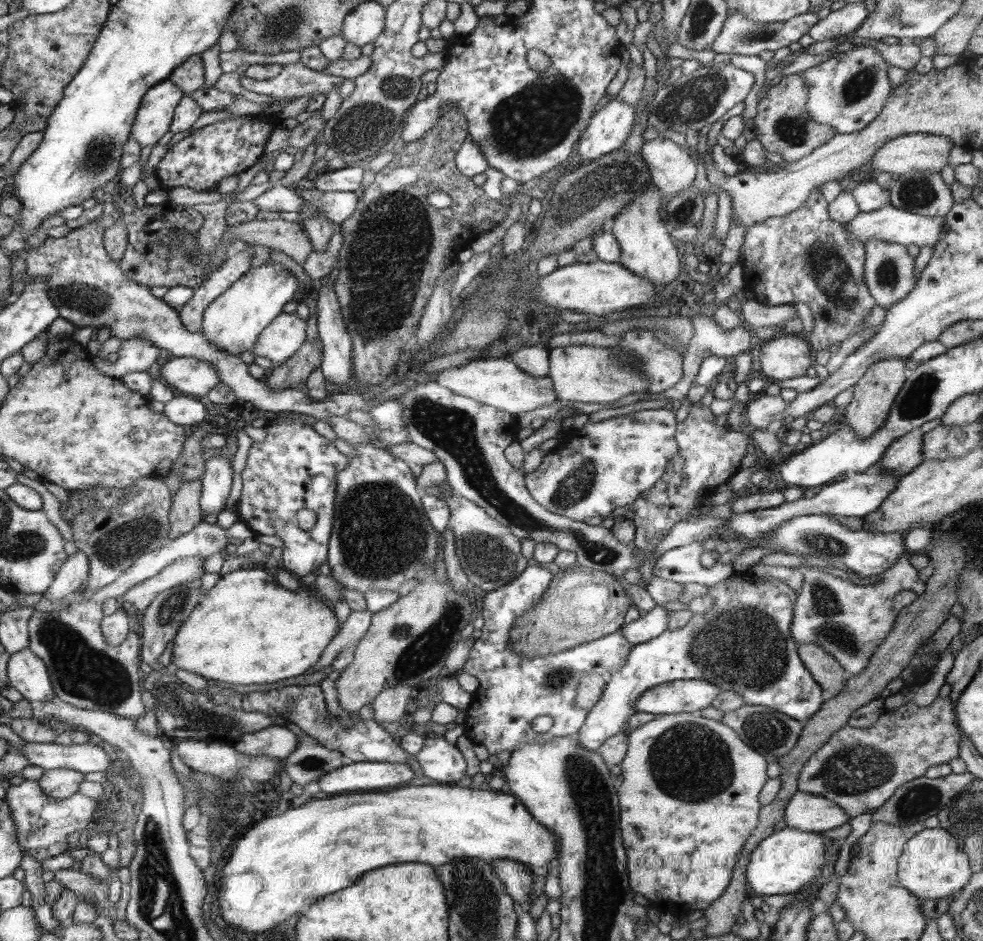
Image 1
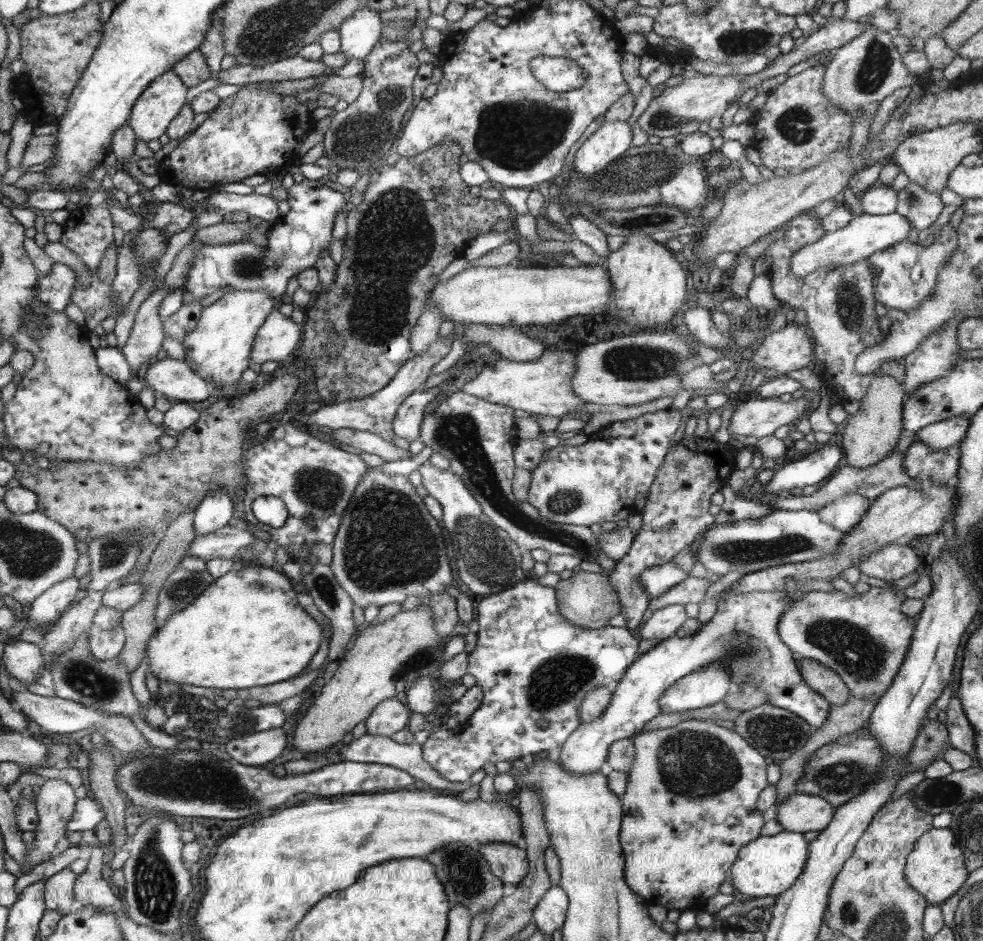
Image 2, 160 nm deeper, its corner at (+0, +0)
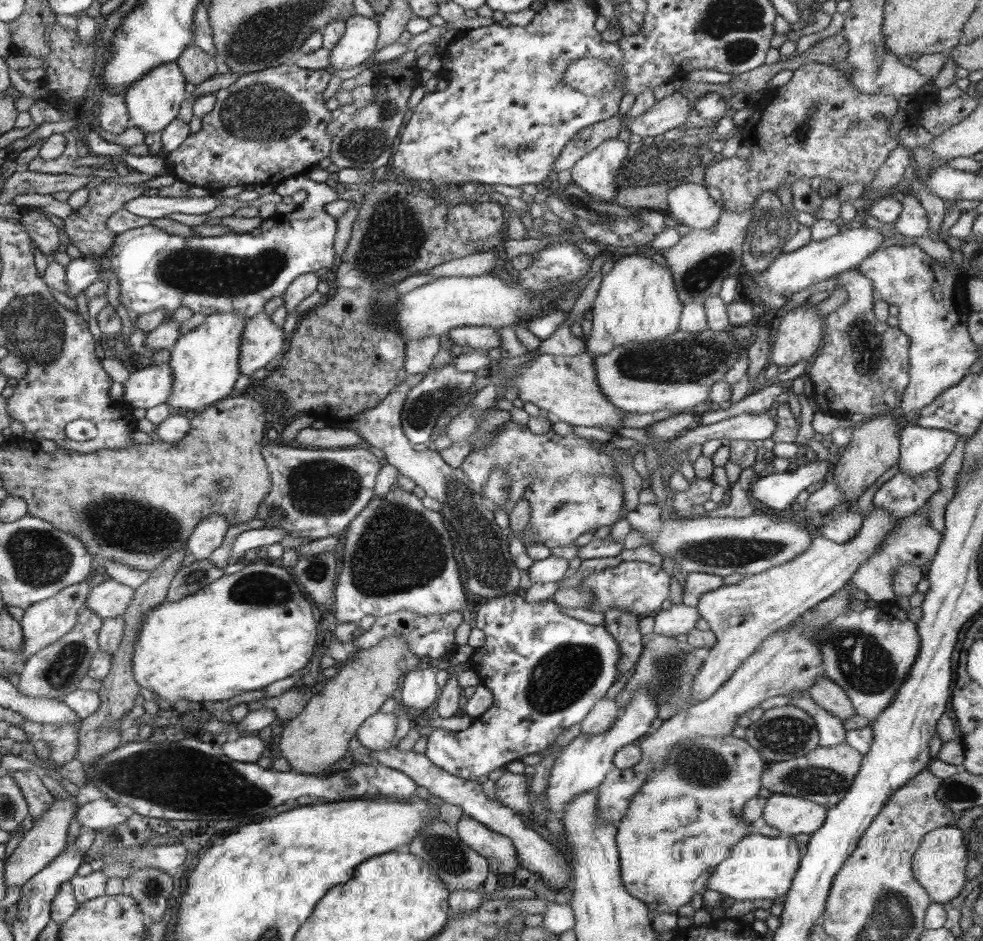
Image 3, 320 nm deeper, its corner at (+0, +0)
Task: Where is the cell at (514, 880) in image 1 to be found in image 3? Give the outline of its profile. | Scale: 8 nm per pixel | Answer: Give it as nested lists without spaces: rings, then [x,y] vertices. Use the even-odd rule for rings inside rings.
[[[462,816],[457,824],[457,833],[478,854],[489,859],[490,870],[496,875],[515,872],[522,867],[513,842],[498,834],[472,817]]]

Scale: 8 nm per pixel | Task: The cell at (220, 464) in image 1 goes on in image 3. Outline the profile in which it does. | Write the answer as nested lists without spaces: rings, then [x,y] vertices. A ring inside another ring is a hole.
[[[218,513],[210,514],[197,525],[192,537],[187,542],[186,553],[196,559],[208,559],[210,554],[222,546],[228,532],[228,518]]]

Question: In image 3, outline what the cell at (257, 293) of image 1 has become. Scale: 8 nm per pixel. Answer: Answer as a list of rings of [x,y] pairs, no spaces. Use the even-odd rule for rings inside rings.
[[[235,312],[208,314],[206,321],[184,335],[171,346],[168,364],[172,371],[172,390],[165,403],[173,412],[204,410],[233,395],[234,383],[240,376],[242,334],[248,318]]]

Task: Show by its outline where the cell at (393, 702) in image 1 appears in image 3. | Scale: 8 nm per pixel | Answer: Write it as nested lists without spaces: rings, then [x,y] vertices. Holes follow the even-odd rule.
[[[378,711],[361,726],[357,739],[367,750],[386,750],[398,736],[397,716]]]

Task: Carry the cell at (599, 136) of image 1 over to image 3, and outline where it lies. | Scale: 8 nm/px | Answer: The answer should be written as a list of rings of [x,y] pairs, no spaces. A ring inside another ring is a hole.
[[[618,137],[605,140],[572,167],[573,182],[579,184],[595,199],[599,199],[602,202],[613,202],[619,189],[616,175],[620,172],[622,164],[624,164],[626,152],[628,152],[628,144],[625,141],[621,141]]]

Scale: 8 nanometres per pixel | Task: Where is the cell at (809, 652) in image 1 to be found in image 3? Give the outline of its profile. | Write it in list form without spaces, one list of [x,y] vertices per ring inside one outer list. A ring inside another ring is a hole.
[[[827,676],[820,677],[809,688],[808,694],[818,706],[842,720],[848,720],[856,714],[846,691]]]

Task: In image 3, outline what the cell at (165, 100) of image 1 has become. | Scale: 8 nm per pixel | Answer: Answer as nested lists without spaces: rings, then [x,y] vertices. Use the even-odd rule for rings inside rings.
[[[177,62],[158,66],[157,69],[145,75],[141,81],[135,82],[133,88],[123,96],[131,122],[130,126],[139,128],[147,135],[164,130],[178,116],[180,104],[186,100],[186,90],[184,90],[186,82]]]

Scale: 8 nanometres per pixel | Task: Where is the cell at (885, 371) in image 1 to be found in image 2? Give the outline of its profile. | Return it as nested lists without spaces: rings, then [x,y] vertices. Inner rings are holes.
[[[890,375],[872,379],[867,395],[860,400],[859,411],[847,417],[848,423],[844,428],[844,434],[838,438],[845,454],[843,463],[852,468],[868,468],[897,448],[898,440],[905,433],[902,424],[904,403],[905,392],[902,382]]]

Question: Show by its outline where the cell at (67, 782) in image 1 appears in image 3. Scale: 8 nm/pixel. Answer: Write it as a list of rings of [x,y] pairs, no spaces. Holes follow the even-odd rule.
[[[57,799],[45,810],[33,827],[24,831],[24,837],[10,857],[4,860],[5,886],[22,886],[35,874],[38,874],[48,863],[52,862],[60,853],[65,852],[68,842],[68,826],[76,807],[68,799]]]

